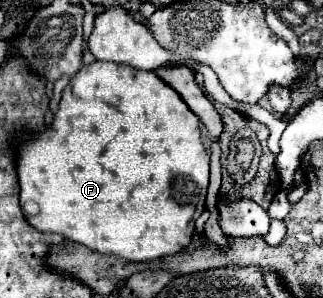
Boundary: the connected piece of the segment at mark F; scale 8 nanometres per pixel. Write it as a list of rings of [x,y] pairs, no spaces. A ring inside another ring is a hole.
[[[94,61],[92,65],[80,67],[78,73],[70,79],[70,83],[64,87],[60,109],[54,115],[52,127],[48,127],[46,131],[42,131],[38,135],[28,133],[18,141],[18,161],[16,163],[18,163],[18,177],[20,177],[20,207],[24,211],[26,221],[34,229],[44,231],[44,233],[60,233],[66,239],[86,245],[104,255],[118,255],[128,261],[150,261],[150,259],[174,255],[180,249],[190,245],[192,235],[194,235],[196,217],[204,211],[206,191],[208,191],[208,169],[210,169],[210,151],[208,149],[210,149],[208,137],[206,137],[206,133],[202,137],[200,119],[196,119],[196,115],[186,107],[182,97],[172,87],[166,87],[166,83],[162,83],[162,79],[156,73],[122,67],[122,65],[108,63],[108,61]],[[32,203],[36,203],[36,207],[38,207],[36,215],[32,215],[32,211],[28,207]]]

